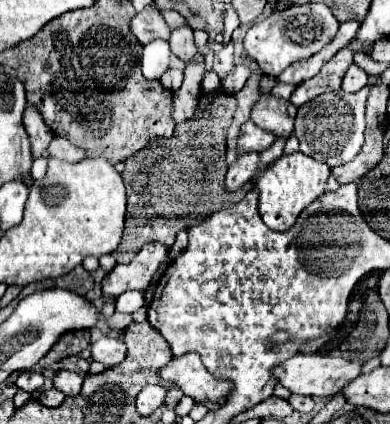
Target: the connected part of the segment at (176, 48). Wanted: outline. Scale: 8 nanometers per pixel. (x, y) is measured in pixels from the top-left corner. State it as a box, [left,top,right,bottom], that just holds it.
[169,26,197,62]

